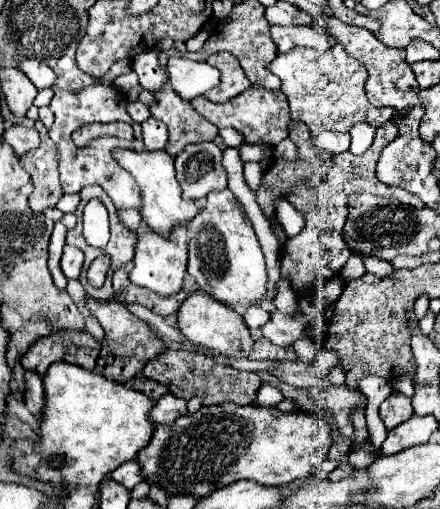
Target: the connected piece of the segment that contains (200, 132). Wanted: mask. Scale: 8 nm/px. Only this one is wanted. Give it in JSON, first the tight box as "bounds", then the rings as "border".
{"bounds":[150,84,218,156],"border":[[[170,84],[156,94],[156,104],[150,112],[168,126],[168,144],[164,150],[172,156],[178,156],[188,144],[208,142],[218,136],[218,128],[204,120],[190,102],[176,96]]]}

